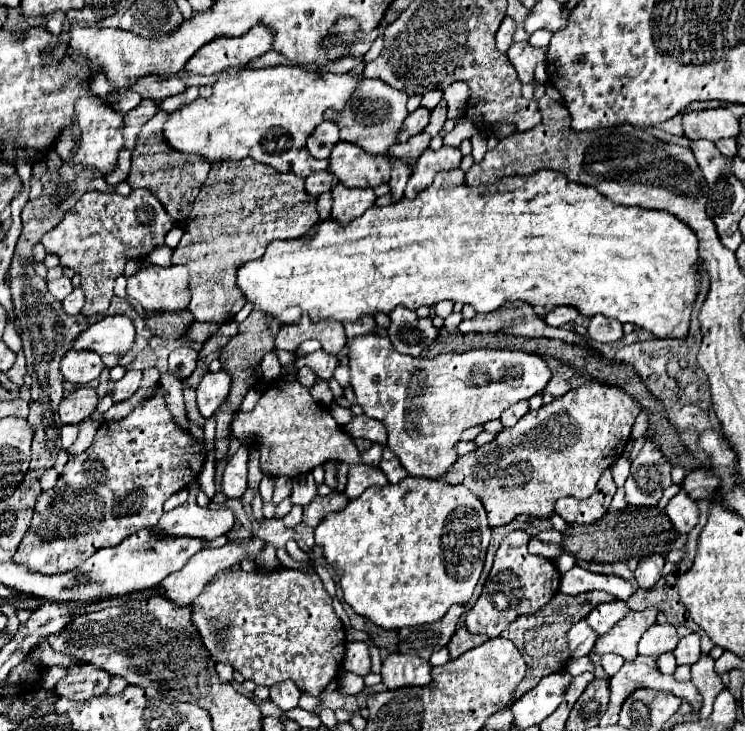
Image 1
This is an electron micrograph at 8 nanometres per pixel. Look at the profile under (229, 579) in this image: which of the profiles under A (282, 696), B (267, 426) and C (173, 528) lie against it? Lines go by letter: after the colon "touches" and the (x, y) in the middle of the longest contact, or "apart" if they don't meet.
A: touches (288, 680)
B: apart
C: apart

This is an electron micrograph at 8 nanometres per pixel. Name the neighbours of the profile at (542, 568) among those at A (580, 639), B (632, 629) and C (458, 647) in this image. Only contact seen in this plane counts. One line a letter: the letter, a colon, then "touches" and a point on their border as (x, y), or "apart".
A: apart
B: apart
C: touches (475, 633)

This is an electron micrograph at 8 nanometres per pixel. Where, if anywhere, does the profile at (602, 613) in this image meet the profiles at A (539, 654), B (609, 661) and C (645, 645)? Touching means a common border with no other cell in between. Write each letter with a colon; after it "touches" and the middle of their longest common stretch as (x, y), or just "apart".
A: touches (597, 606)
B: apart
C: apart

